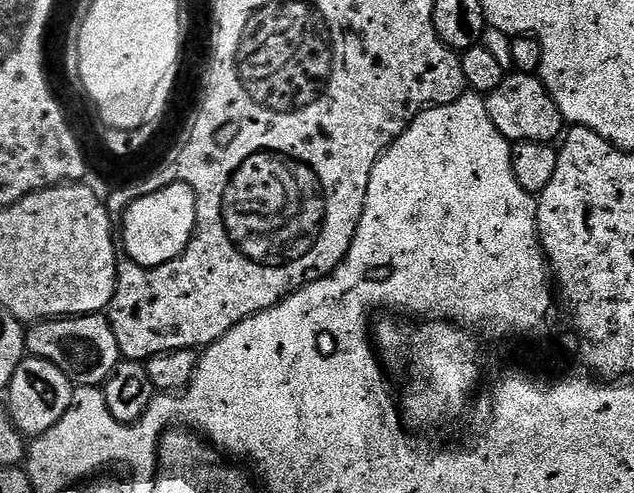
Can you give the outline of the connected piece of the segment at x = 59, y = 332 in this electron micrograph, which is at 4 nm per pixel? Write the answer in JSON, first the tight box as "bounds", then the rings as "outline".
{"bounds":[26,314,122,387],"outline":[[[102,314],[39,321],[29,327],[26,349],[33,357],[56,364],[56,368],[63,370],[78,386],[101,387],[122,358],[122,349],[112,332],[109,317]]]}

